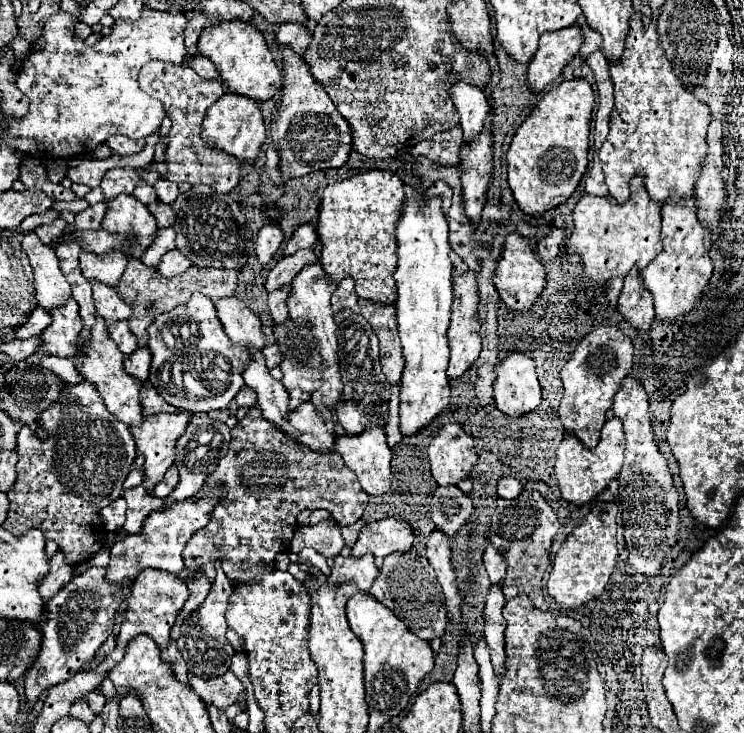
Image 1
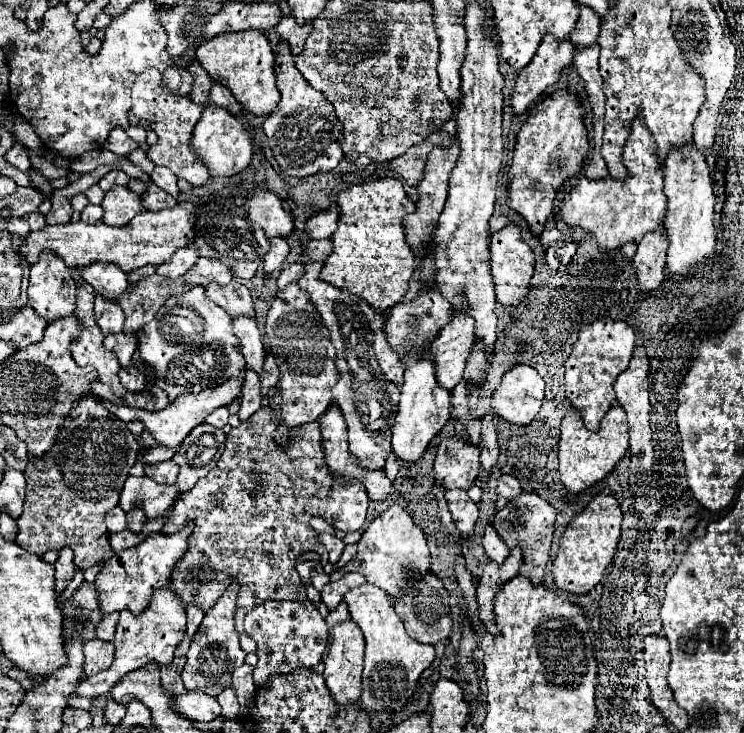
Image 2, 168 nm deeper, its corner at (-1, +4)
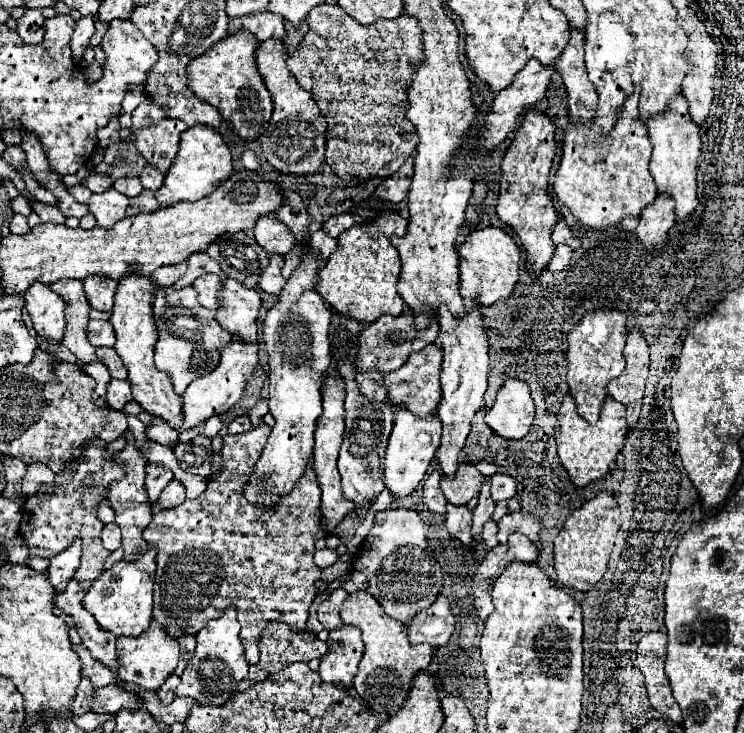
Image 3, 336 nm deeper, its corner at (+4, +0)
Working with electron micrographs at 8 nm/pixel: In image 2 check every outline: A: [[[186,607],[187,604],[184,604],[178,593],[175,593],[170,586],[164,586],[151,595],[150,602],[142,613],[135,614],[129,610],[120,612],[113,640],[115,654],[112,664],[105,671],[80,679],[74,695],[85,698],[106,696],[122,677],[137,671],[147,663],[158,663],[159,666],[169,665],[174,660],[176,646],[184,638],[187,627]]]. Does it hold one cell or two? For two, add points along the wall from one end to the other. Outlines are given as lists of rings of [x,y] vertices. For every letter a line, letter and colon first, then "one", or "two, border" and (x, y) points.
A: one

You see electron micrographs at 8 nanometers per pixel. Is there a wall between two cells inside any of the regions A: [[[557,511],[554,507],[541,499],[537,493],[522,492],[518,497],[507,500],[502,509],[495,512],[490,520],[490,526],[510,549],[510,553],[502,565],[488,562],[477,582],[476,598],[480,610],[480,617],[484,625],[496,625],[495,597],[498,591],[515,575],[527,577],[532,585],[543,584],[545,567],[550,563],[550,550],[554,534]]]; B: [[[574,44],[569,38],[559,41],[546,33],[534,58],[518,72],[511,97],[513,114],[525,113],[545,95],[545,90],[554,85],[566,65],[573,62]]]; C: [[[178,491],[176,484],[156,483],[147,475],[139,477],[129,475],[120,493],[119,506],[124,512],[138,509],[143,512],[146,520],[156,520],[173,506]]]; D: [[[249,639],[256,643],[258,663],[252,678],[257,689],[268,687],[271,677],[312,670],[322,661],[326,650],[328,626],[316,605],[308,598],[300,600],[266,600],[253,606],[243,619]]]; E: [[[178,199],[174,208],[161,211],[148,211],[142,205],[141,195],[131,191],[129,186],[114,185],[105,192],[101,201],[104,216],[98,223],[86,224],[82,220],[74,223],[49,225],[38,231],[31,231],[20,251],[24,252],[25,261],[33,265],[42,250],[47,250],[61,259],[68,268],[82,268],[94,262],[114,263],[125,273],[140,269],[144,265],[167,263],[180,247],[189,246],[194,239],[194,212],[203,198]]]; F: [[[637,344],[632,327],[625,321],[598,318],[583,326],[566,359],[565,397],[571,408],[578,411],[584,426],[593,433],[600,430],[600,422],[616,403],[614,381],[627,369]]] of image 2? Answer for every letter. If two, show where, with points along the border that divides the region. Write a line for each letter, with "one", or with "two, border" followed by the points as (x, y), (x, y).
A: two, border (510, 550), (517, 547), (521, 551), (522, 563), (517, 570), (518, 573)
B: one
C: one
D: one
E: two, border (144, 210), (141, 210), (125, 224), (119, 226), (107, 224), (101, 220)
F: one

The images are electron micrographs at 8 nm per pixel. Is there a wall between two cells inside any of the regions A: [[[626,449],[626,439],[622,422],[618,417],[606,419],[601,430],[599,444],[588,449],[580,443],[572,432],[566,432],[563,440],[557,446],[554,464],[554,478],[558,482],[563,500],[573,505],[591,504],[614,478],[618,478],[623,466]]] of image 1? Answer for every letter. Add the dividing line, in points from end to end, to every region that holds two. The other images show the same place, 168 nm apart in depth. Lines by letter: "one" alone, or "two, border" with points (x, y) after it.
A: one

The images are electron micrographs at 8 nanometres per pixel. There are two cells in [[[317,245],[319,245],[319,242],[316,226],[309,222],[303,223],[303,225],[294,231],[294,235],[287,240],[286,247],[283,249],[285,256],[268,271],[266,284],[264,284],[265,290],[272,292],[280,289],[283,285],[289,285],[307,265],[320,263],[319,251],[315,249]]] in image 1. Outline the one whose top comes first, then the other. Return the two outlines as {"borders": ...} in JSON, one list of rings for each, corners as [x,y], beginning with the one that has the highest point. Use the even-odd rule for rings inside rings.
{"borders":[[[[303,223],[286,242],[284,255],[291,255],[297,250],[315,248],[319,245],[318,233],[313,223]]],[[[315,248],[297,250],[291,255],[284,256],[268,271],[265,290],[272,292],[283,285],[289,285],[307,265],[317,263],[320,263],[320,256]]]]}

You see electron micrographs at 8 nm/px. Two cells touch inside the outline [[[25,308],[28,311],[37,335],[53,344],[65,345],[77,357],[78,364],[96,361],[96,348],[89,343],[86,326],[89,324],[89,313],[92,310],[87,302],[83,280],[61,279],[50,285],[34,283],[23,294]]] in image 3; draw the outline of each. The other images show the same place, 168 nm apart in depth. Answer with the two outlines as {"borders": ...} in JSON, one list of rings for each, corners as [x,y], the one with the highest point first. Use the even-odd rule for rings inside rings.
{"borders":[[[[61,279],[50,284],[53,292],[61,295],[65,302],[65,332],[62,344],[77,357],[78,364],[96,361],[96,348],[89,343],[86,326],[92,310],[87,302],[83,280]]],[[[34,283],[23,294],[37,335],[45,341],[58,344],[65,332],[65,302],[61,295],[53,292],[49,285]]]]}

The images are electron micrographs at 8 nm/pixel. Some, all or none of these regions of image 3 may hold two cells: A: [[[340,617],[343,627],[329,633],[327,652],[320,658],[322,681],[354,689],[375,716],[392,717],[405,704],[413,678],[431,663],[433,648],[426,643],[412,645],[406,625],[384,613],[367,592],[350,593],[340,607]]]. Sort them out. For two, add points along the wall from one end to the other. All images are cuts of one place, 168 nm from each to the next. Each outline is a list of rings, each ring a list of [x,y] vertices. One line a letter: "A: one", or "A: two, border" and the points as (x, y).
A: two, border (344, 624), (356, 627), (361, 633), (363, 643), (362, 656), (352, 678), (352, 687)

